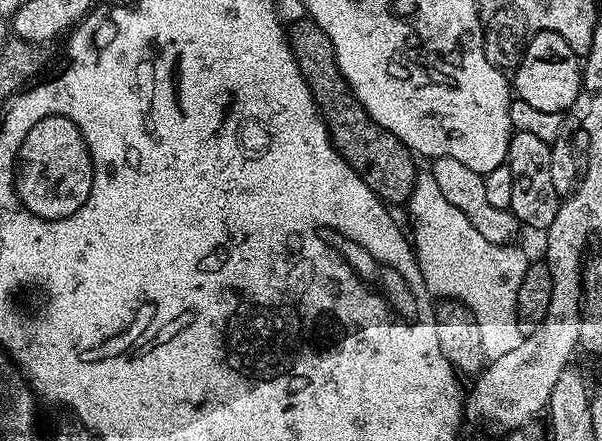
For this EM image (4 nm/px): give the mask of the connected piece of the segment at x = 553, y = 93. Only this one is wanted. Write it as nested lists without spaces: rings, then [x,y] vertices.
[[[543,31],[535,35],[527,44],[525,44],[525,53],[517,65],[515,72],[511,77],[511,85],[515,90],[516,96],[523,102],[536,107],[538,111],[551,111],[552,113],[564,114],[565,109],[569,109],[577,101],[577,96],[582,96],[583,86],[581,83],[582,62],[579,60],[577,53],[571,51],[567,39],[563,35]]]

